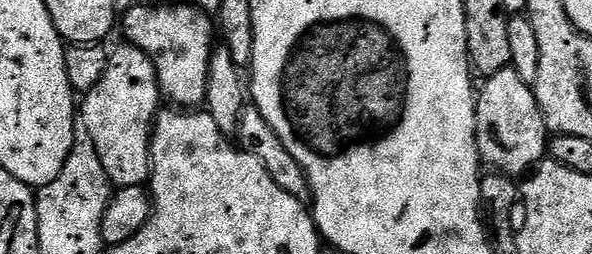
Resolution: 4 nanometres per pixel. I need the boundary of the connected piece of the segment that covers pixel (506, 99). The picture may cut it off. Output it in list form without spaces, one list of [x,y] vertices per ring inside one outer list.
[[[513,67],[504,68],[499,70],[499,74],[488,77],[486,88],[475,99],[477,154],[481,157],[482,165],[505,176],[521,178],[546,159],[547,129],[537,96],[531,85],[515,74]]]

